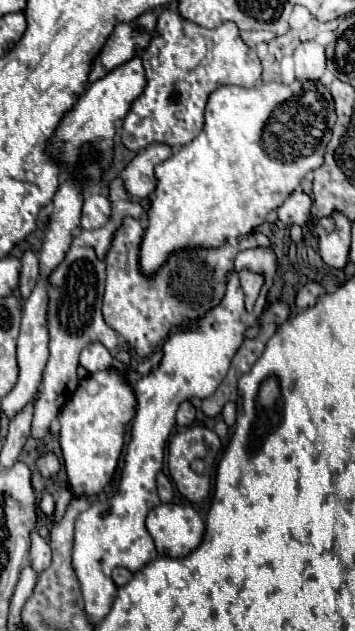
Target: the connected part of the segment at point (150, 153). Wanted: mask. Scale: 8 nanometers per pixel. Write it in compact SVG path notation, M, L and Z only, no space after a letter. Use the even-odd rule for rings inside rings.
M150 145L146 151L134 157L134 161L122 171L126 191L134 197L146 199L154 191L154 165L172 157L170 145Z

